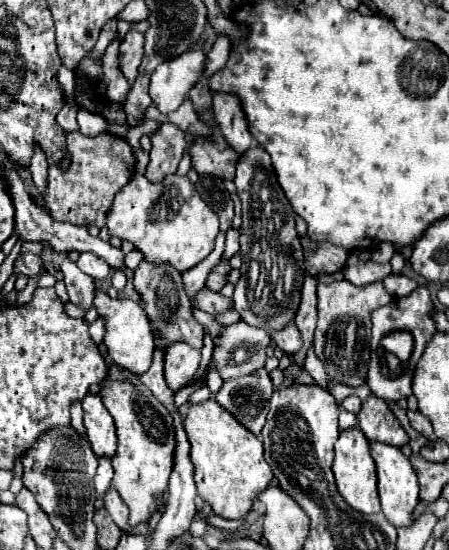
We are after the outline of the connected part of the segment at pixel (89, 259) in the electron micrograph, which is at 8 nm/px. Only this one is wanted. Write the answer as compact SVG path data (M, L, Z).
M81 253L77 265L79 265L79 269L83 273L87 273L89 277L93 277L95 281L101 281L101 279L105 279L111 273L111 267L103 259L99 259L97 255L93 255L93 253Z

